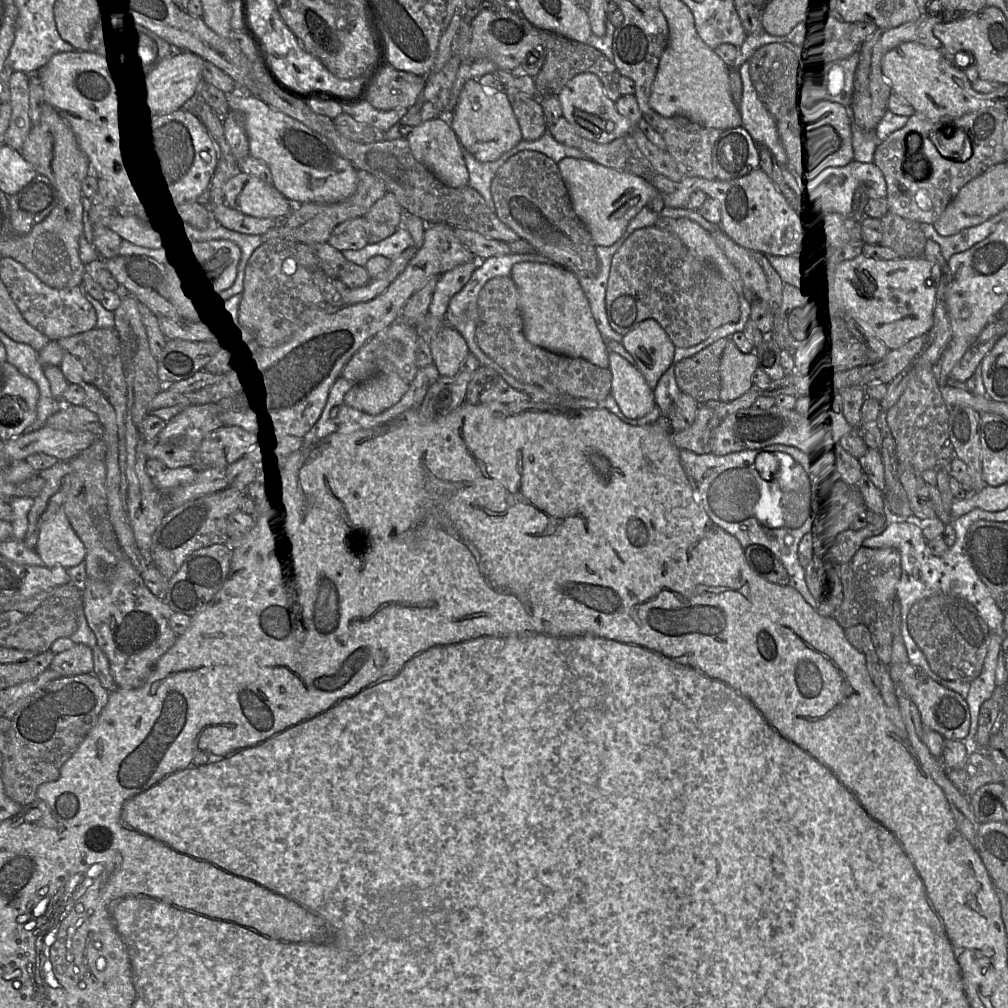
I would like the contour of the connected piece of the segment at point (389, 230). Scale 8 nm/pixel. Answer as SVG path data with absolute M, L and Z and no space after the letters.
M386 193L377 200L364 216L369 244L393 235L403 224L403 212L404 209L392 193Z

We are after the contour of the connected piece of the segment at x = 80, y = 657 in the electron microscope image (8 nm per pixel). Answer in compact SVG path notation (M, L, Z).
M74 644L72 648L56 654L49 668L62 676L92 673L92 649L85 644Z

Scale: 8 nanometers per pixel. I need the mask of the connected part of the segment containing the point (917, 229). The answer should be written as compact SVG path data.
M888 213L880 219L882 225L881 246L894 250L899 258L924 256L927 238L920 223Z

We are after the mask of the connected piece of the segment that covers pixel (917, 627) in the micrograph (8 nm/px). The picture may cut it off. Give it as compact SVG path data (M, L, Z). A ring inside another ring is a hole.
M946 594L924 597L912 605L907 622L910 635L938 676L970 683L981 674L992 630L966 599Z

